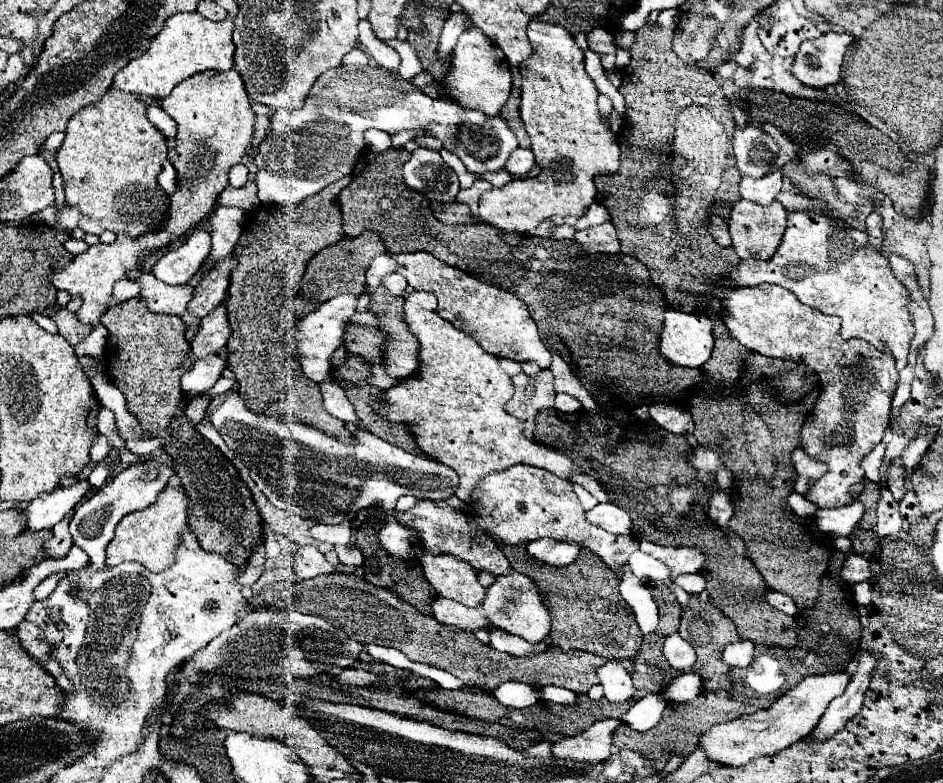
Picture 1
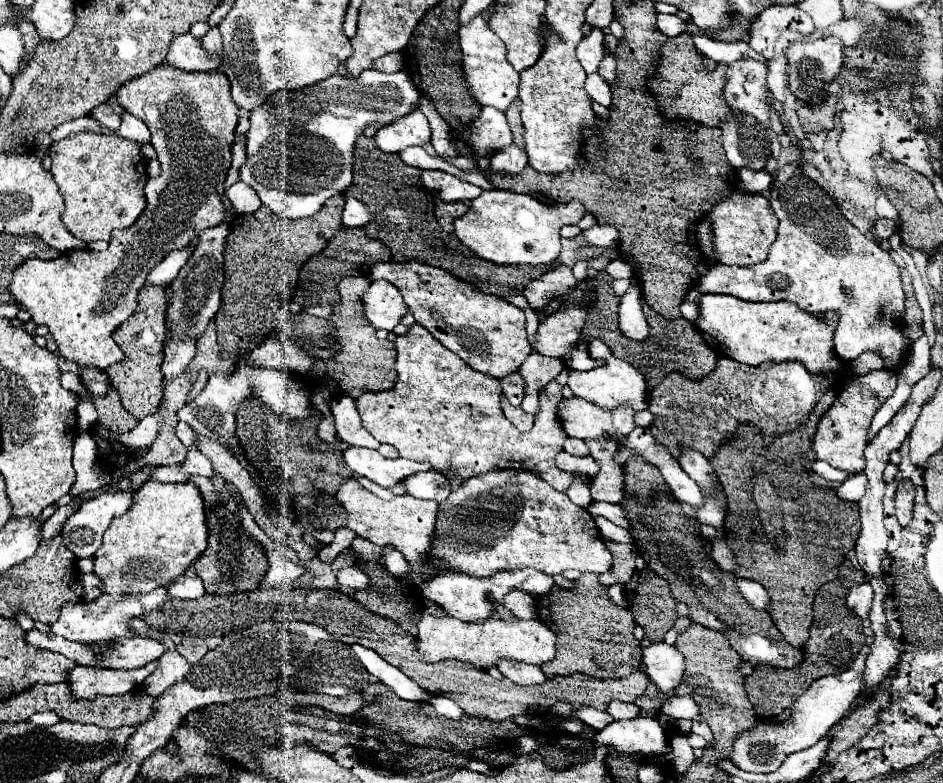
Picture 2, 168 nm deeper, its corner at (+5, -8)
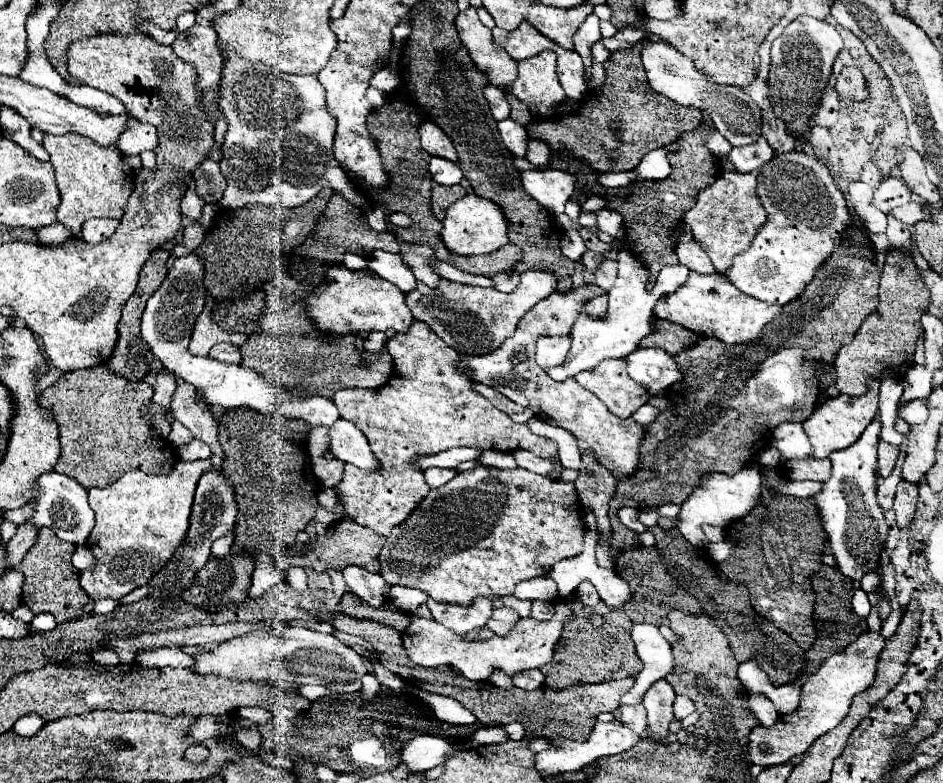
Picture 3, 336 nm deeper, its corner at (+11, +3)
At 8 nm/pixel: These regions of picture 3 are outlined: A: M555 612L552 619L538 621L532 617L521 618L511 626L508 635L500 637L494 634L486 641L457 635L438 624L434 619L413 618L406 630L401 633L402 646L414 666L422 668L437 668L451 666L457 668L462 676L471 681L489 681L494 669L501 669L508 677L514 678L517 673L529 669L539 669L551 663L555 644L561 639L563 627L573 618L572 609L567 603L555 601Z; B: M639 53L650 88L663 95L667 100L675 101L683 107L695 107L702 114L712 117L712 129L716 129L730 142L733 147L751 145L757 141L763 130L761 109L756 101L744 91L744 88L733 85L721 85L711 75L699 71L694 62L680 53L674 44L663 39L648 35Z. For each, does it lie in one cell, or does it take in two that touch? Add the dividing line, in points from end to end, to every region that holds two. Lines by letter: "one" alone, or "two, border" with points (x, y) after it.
A: one
B: one

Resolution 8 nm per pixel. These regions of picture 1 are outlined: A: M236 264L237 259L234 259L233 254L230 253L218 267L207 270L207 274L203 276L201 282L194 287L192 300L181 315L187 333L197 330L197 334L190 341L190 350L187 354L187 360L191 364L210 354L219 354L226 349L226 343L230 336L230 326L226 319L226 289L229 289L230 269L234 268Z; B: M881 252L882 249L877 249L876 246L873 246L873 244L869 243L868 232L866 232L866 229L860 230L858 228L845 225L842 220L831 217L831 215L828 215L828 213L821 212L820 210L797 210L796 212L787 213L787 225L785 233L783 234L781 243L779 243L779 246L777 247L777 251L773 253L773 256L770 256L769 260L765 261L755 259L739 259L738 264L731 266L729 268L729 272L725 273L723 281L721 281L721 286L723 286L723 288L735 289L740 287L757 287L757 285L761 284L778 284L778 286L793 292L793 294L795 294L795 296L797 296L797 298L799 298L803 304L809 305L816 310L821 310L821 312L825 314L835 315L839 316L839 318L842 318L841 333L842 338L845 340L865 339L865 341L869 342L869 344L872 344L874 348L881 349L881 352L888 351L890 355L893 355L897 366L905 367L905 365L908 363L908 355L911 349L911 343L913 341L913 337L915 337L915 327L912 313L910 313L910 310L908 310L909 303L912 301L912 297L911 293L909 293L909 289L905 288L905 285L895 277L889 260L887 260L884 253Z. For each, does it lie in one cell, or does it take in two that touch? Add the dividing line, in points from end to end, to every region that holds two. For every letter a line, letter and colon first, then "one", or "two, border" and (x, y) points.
A: two, border (225, 301), (211, 311), (199, 323), (196, 329)
B: one

